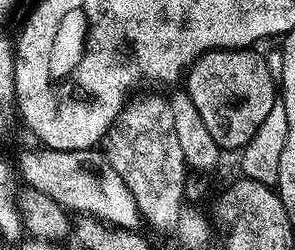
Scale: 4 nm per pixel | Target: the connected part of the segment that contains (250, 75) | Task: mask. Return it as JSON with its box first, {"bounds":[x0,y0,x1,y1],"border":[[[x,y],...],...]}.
{"bounds":[185,48,277,151],"border":[[[244,48],[242,50],[208,50],[201,55],[197,61],[190,66],[186,73],[185,89],[192,97],[201,112],[201,117],[205,120],[205,125],[209,128],[209,133],[213,140],[224,151],[235,150],[246,146],[257,128],[264,123],[265,116],[277,99],[277,78],[271,75],[271,70],[267,67],[267,62],[258,54],[258,49]]]}

